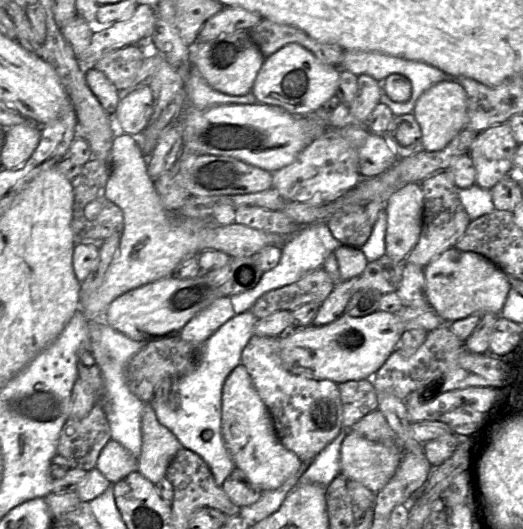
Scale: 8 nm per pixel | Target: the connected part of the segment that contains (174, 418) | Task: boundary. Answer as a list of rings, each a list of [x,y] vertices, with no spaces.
[[[248,310],[235,315],[206,341],[199,368],[178,384],[180,406],[172,410],[168,403],[151,402],[159,422],[168,428],[183,448],[198,454],[209,466],[216,485],[222,486],[235,468],[221,433],[222,388],[232,370],[241,364],[241,354],[254,335],[258,318]]]

